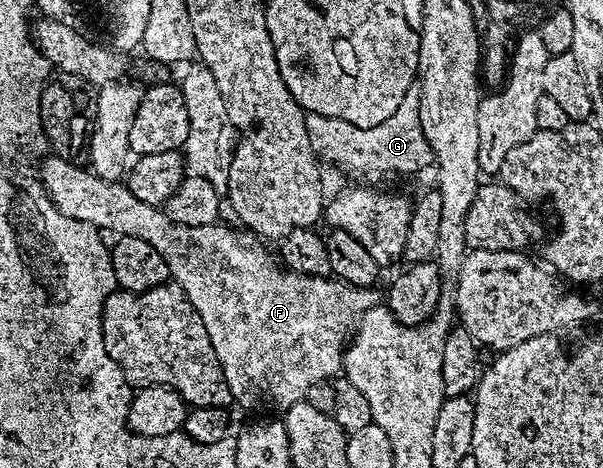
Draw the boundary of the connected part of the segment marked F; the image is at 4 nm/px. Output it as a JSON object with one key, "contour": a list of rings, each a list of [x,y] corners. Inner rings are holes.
{"contour":[[[51,153],[48,156],[43,167],[41,163],[43,188],[61,214],[92,223],[104,232],[112,231],[115,237],[141,237],[141,241],[149,241],[149,245],[153,245],[153,249],[165,257],[171,279],[185,289],[193,309],[197,309],[199,321],[204,323],[209,333],[222,382],[236,404],[239,402],[247,411],[283,413],[293,404],[304,402],[310,387],[317,386],[322,379],[334,380],[342,372],[343,353],[349,336],[354,332],[359,318],[380,302],[380,292],[378,295],[377,290],[370,287],[352,287],[339,278],[302,275],[290,269],[279,271],[280,264],[274,258],[271,260],[261,248],[246,243],[237,232],[227,227],[190,227],[175,223],[167,216],[166,210],[145,205],[145,201],[133,197],[126,182],[103,179],[86,166],[76,165],[60,155]]]}

